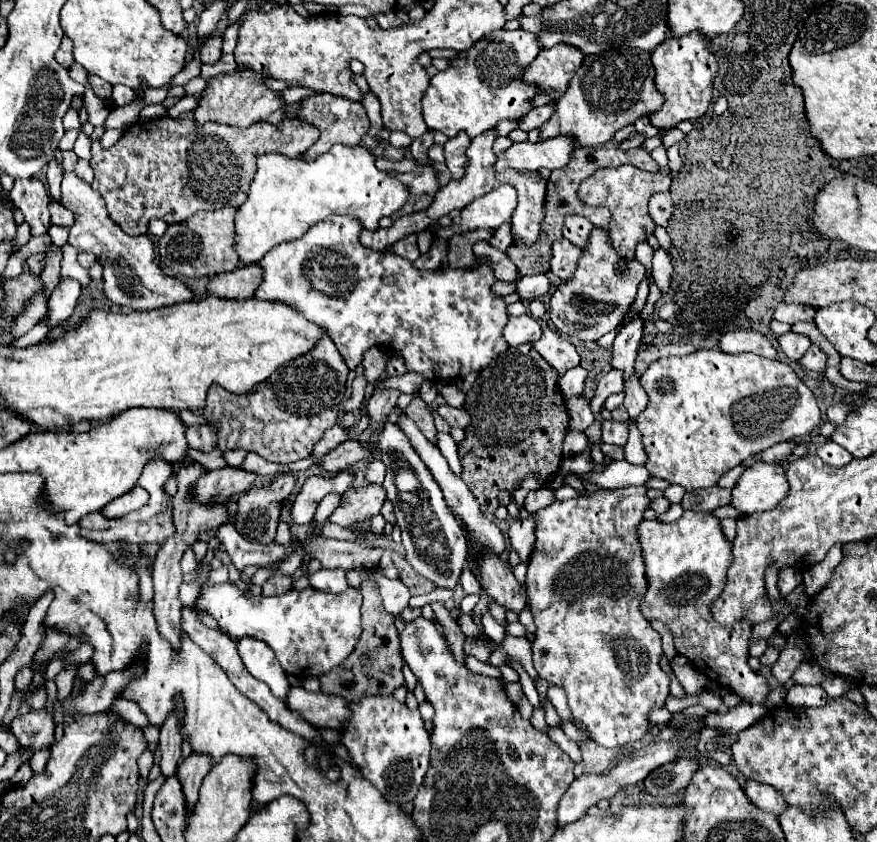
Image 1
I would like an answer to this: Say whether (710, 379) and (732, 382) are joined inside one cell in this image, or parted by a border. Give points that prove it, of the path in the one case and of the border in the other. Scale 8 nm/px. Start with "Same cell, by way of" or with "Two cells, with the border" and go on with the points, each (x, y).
Same cell, by way of (721, 374)

